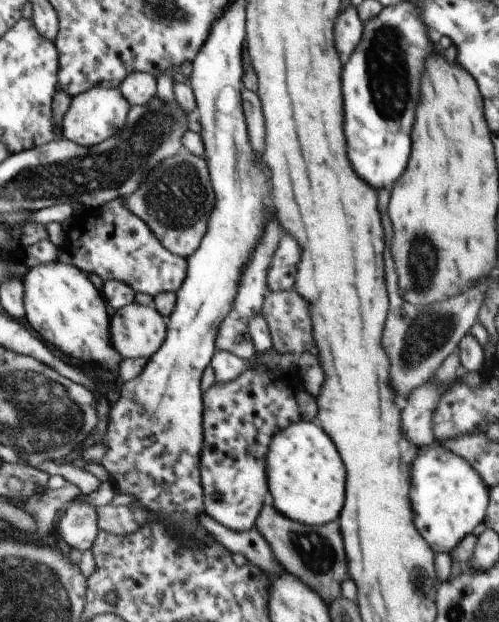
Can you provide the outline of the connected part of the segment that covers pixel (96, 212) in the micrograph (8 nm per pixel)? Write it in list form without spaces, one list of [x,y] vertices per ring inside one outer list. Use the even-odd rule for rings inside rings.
[[[118,198],[97,208],[86,208],[80,215],[73,215],[74,221],[66,233],[67,251],[72,257],[73,265],[88,274],[96,274],[102,281],[118,280],[127,283],[135,292],[148,294],[153,297],[160,292],[176,293],[187,272],[187,258],[178,257],[170,253],[156,239],[152,230],[134,215],[125,205],[122,198]]]

